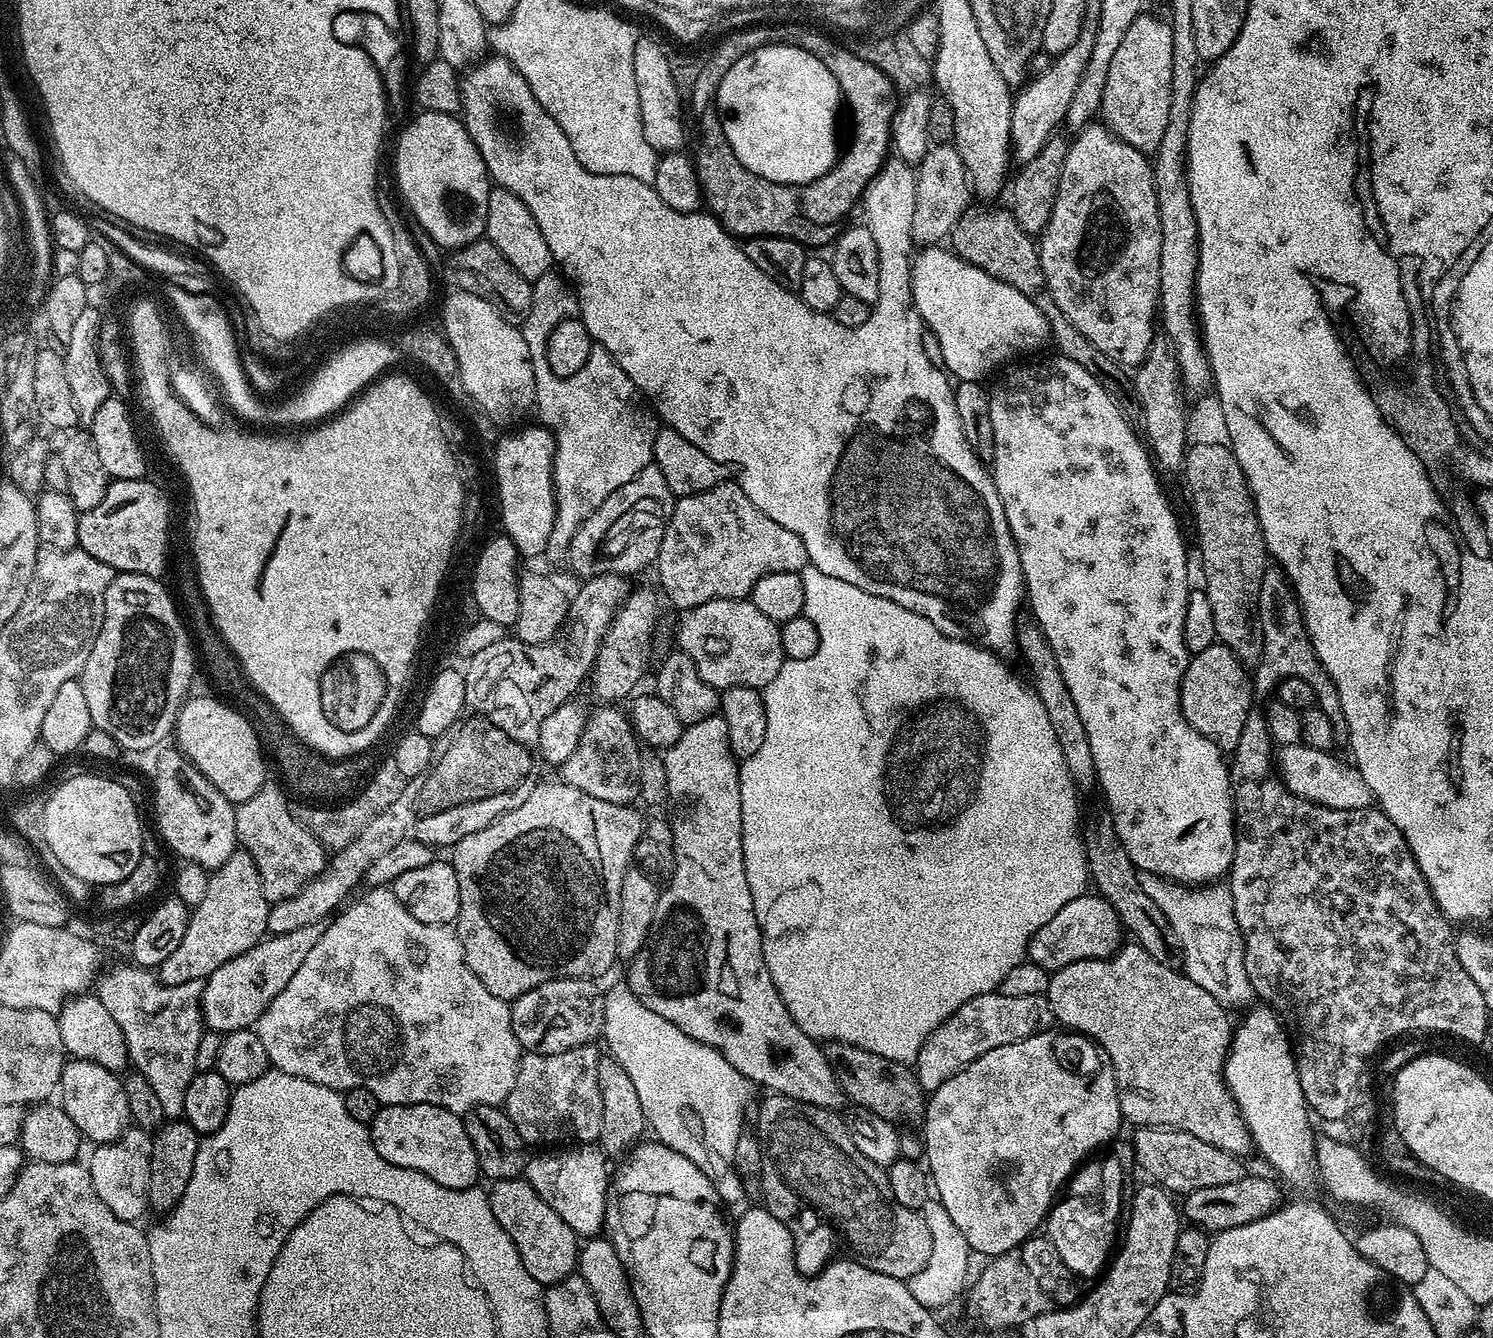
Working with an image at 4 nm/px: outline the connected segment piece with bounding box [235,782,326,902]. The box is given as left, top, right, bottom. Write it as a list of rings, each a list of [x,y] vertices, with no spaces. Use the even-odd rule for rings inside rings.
[[[265,782],[254,798],[235,805],[236,843],[250,854],[250,858],[254,858],[254,866],[264,887],[264,896],[269,902],[293,896],[304,884],[304,872],[317,875],[326,863],[324,845],[296,821],[290,800],[280,793],[281,785],[276,784]]]

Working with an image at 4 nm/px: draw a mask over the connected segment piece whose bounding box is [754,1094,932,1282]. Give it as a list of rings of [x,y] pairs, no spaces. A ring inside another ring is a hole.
[[[772,1094],[760,1108],[756,1116],[754,1132],[767,1156],[775,1159],[775,1165],[781,1178],[791,1185],[801,1187],[808,1200],[816,1200],[840,1228],[844,1228],[845,1245],[852,1248],[851,1255],[859,1263],[865,1264],[871,1272],[886,1274],[895,1280],[909,1281],[914,1274],[928,1267],[932,1253],[932,1235],[927,1219],[917,1209],[898,1206],[890,1190],[890,1182],[885,1169],[879,1168],[866,1154],[858,1151],[850,1139],[845,1117],[839,1111],[810,1106],[806,1102],[791,1100],[789,1096]]]

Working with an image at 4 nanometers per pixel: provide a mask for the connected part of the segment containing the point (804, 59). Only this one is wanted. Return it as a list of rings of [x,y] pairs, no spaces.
[[[766,45],[760,49],[754,50],[745,56],[738,58],[731,66],[726,68],[725,76],[716,88],[714,99],[714,107],[720,114],[720,121],[724,127],[726,138],[730,142],[730,146],[734,150],[734,154],[738,154],[738,158],[742,162],[742,166],[746,166],[746,170],[750,170],[754,174],[758,174],[762,178],[766,178],[770,182],[781,186],[803,186],[810,183],[814,179],[818,179],[822,175],[826,175],[835,164],[838,157],[838,148],[836,150],[836,111],[842,108],[842,97],[839,83],[835,81],[834,76],[830,74],[830,70],[823,65],[823,62],[808,53],[806,50],[796,45]]]

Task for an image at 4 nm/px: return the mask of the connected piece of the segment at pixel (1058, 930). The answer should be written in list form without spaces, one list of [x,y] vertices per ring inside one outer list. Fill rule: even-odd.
[[[1085,894],[1066,902],[1034,938],[1028,943],[1027,959],[1044,967],[1048,973],[1083,960],[1106,960],[1115,956],[1121,947],[1122,925],[1120,915],[1110,902],[1099,894]],[[1092,895],[1092,896],[1091,896]]]

